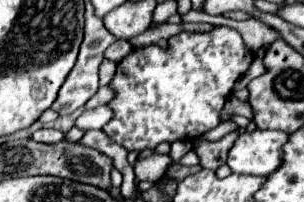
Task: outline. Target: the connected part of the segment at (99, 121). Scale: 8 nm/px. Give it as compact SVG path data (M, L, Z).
M97 106L93 110L85 110L79 118L77 118L77 126L79 128L103 128L109 120L113 118L113 110L109 106Z

